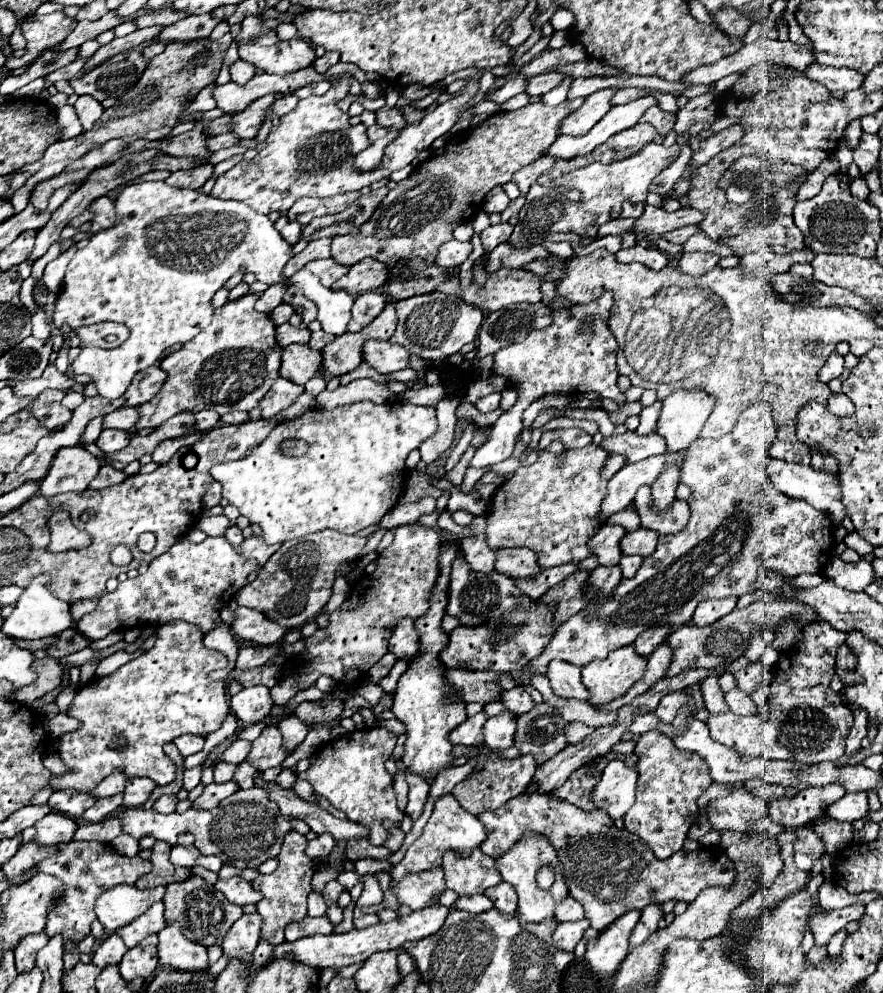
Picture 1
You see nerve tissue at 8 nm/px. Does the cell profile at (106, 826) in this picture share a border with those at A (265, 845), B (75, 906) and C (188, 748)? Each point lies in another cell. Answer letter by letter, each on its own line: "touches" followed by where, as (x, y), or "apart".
A: touches (119, 822)
B: touches (92, 840)
C: apart

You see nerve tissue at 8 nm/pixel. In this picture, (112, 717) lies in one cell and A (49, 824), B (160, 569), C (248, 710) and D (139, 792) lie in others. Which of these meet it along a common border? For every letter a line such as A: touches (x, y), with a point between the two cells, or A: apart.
A: apart
B: touches (183, 621)
C: touches (229, 704)
D: touches (146, 777)

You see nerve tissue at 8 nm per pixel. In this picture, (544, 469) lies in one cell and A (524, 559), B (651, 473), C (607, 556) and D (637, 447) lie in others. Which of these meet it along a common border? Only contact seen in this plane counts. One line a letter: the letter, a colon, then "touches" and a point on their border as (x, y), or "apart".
A: touches (523, 547)
B: touches (603, 502)
C: touches (591, 537)
D: touches (603, 448)

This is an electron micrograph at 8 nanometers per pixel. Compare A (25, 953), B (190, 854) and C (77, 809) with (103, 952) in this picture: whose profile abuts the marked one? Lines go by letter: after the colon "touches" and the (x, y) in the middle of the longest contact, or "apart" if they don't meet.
A: apart
B: apart
C: apart

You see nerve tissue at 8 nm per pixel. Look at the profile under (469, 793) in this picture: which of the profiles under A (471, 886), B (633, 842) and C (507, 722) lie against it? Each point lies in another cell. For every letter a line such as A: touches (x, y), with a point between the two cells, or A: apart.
A: apart
B: touches (501, 805)
C: touches (490, 748)

